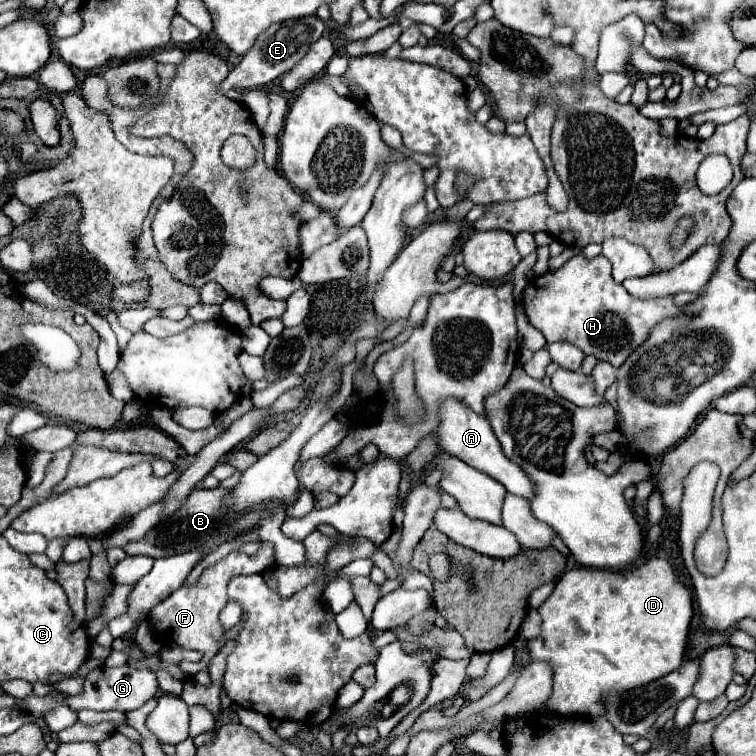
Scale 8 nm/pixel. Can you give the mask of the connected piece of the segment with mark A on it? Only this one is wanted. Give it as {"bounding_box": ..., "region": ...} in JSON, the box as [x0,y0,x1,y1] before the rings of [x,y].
{"bounding_box":[436,398,534,500],"region":[[[450,398],[450,400],[442,402],[440,418],[442,418],[442,424],[436,430],[436,436],[438,436],[440,448],[446,454],[452,454],[452,456],[464,460],[466,464],[470,464],[472,468],[496,478],[514,496],[524,496],[526,500],[532,500],[532,496],[534,496],[532,480],[528,480],[528,474],[518,464],[512,464],[512,460],[508,460],[508,456],[504,456],[504,450],[500,448],[500,440],[496,440],[496,434],[492,432],[492,426],[488,424],[488,420],[484,416],[478,416],[476,412],[472,412],[472,408],[468,408],[464,402]]]}

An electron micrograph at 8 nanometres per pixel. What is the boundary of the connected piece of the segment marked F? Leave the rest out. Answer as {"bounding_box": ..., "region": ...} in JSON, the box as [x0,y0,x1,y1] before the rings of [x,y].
{"bounding_box":[150,542,274,678],"region":[[[262,542],[262,548],[260,548],[260,552],[256,556],[230,552],[226,558],[222,558],[214,566],[206,568],[194,586],[190,586],[190,588],[182,586],[174,594],[170,594],[164,602],[154,606],[154,610],[150,614],[150,622],[156,628],[156,634],[160,636],[162,642],[176,642],[176,644],[180,644],[184,648],[198,650],[198,652],[204,654],[204,658],[200,662],[182,660],[178,664],[178,668],[186,674],[186,678],[194,678],[198,672],[208,670],[210,660],[218,654],[218,650],[226,642],[224,640],[226,630],[220,624],[218,614],[224,608],[224,604],[228,602],[228,594],[226,594],[228,580],[238,576],[238,574],[262,574],[272,564],[274,564],[274,550],[272,550],[272,544],[268,544],[268,542]]]}

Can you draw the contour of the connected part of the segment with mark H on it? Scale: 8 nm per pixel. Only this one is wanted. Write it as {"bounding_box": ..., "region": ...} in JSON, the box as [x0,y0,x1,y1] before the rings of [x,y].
{"bounding_box":[524,254,682,368],"region":[[[582,254],[572,256],[562,268],[550,270],[534,280],[524,290],[526,298],[526,316],[534,328],[538,328],[546,342],[570,342],[578,346],[584,354],[592,354],[598,360],[610,362],[614,368],[620,368],[624,360],[638,348],[638,344],[644,344],[648,338],[648,332],[660,324],[666,318],[676,318],[682,314],[682,308],[674,304],[674,296],[660,296],[654,300],[640,300],[636,296],[630,296],[622,284],[616,284],[610,274],[610,266],[606,266],[604,256],[596,256],[592,260],[584,258]]]}

